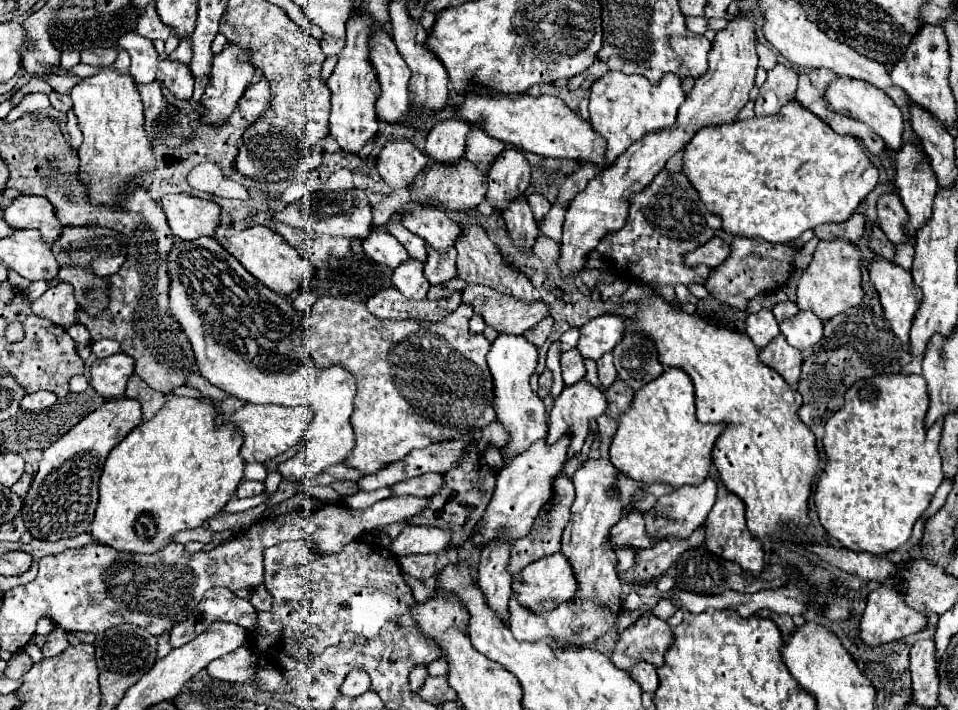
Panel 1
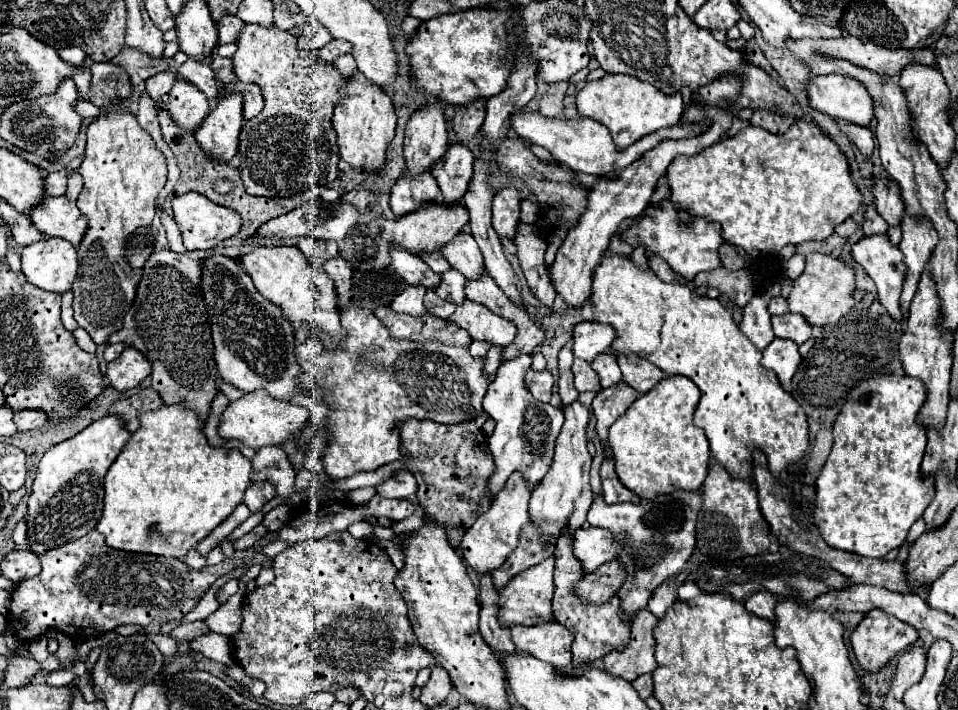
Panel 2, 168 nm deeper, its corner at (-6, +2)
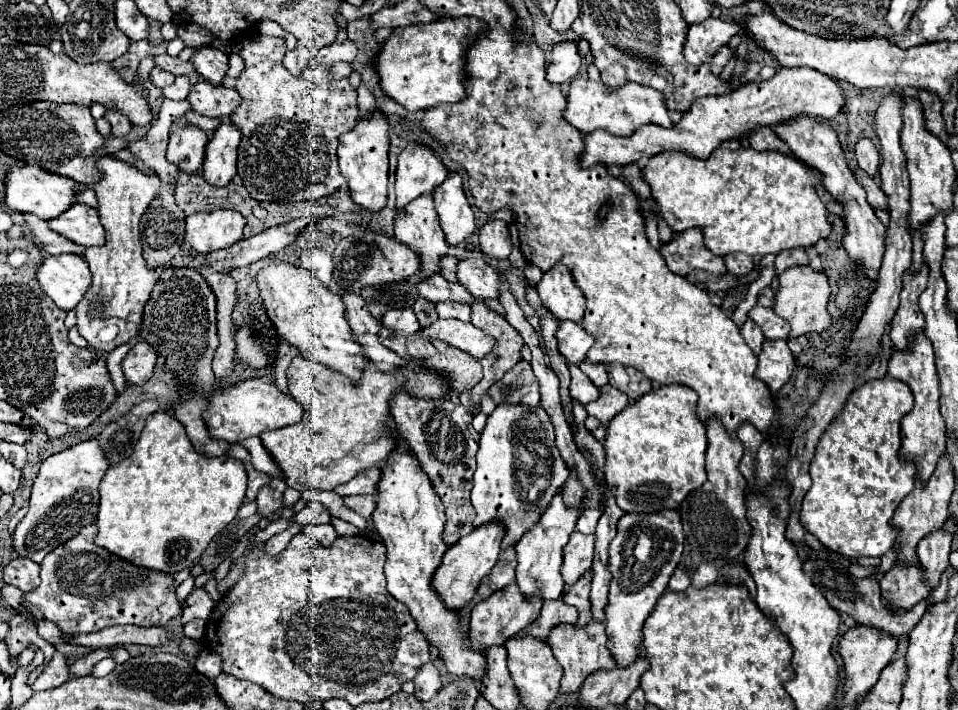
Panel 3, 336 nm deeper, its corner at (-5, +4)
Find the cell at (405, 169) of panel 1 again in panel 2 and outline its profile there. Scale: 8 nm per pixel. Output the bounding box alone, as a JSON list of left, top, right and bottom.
[390,172,438,216]

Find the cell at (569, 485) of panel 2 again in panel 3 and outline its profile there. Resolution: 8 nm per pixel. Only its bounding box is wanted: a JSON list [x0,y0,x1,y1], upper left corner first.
[515,494,579,600]

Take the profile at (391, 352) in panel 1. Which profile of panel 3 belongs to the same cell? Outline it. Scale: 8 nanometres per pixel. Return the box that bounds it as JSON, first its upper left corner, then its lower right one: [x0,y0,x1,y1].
[259,356,445,490]

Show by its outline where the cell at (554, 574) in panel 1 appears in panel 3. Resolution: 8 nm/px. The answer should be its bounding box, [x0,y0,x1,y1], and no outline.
[469,584,543,652]

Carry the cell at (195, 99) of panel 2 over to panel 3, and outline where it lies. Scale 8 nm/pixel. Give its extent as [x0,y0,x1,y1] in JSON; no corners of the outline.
[167,124,207,174]

